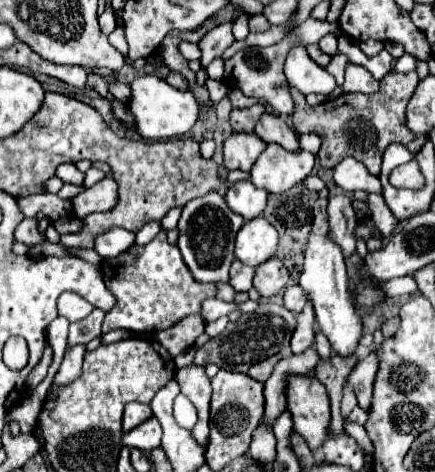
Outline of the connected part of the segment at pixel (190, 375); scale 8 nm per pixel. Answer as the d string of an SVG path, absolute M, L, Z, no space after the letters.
M187 366L181 368L177 372L177 382L181 386L181 392L193 402L193 406L199 412L199 420L195 424L195 428L191 430L195 440L199 440L199 444L207 444L207 436L209 436L209 402L211 402L211 382L203 372L203 366Z

